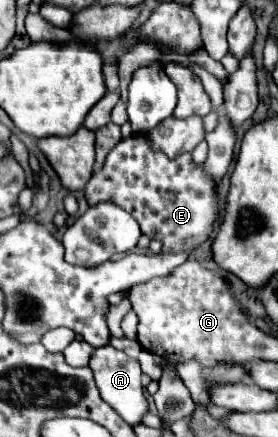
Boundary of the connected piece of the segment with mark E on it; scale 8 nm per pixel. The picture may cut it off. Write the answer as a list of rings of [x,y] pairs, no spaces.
[[[145,136],[121,140],[111,150],[103,170],[87,182],[85,198],[89,204],[95,204],[95,200],[115,200],[115,204],[139,220],[145,236],[161,240],[163,250],[169,252],[195,250],[209,238],[217,222],[217,190],[203,172],[203,166],[195,166],[191,156],[177,156],[175,160],[155,156],[147,148]]]

